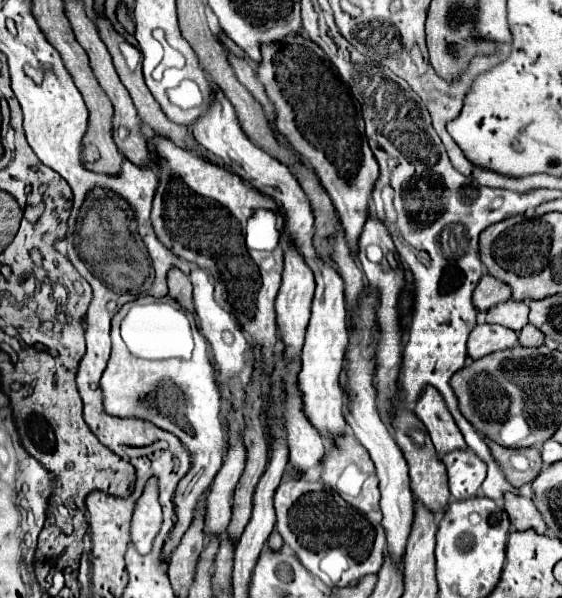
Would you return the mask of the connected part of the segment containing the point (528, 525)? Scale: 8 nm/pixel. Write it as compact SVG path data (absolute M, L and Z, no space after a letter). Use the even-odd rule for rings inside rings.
M507 493L503 497L503 509L507 511L511 525L517 531L535 529L537 533L545 533L545 521L529 497Z

